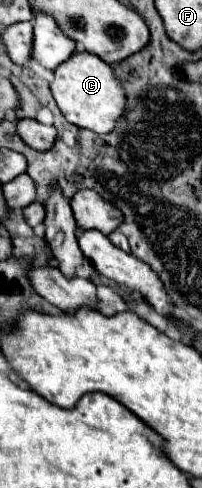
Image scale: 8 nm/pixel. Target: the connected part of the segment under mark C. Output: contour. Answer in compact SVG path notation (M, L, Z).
M76 49L60 67L54 69L54 81L50 83L50 89L66 121L92 129L94 133L112 131L114 121L124 111L126 93L120 81L114 77L112 67L84 49Z

